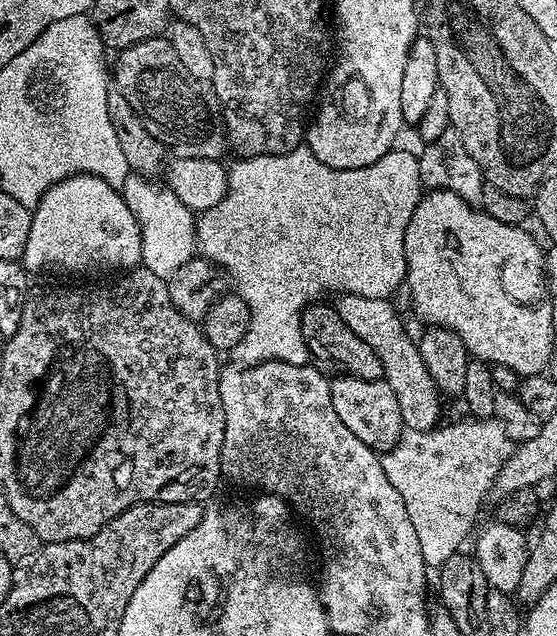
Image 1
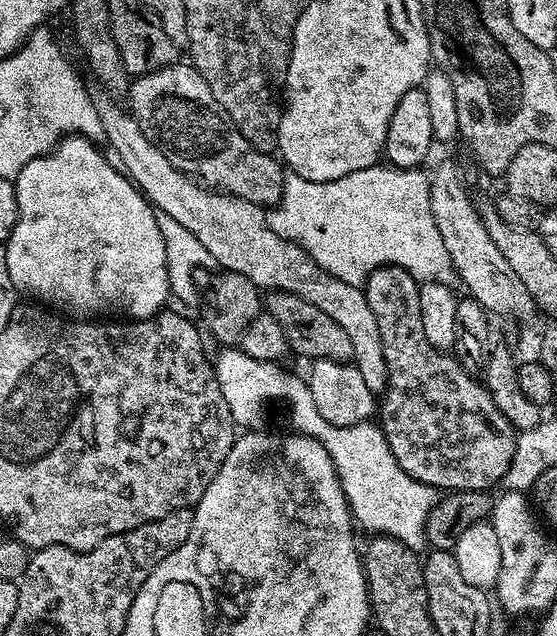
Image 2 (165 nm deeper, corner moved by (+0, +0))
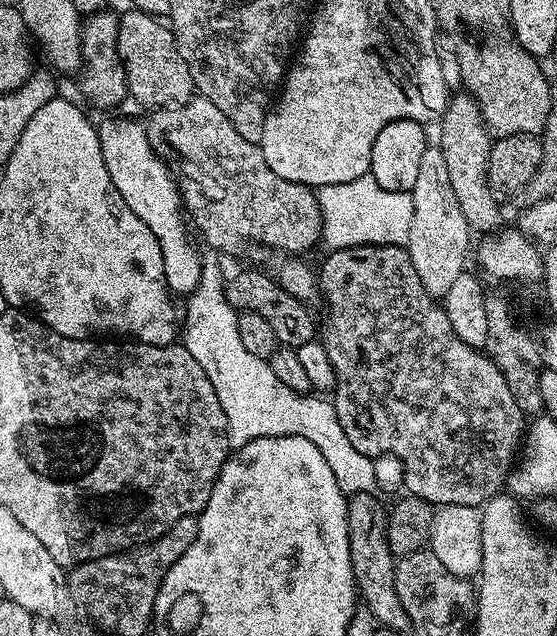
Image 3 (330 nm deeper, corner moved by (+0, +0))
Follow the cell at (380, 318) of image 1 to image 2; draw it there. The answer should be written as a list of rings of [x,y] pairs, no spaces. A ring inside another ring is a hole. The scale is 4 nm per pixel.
[[[101,99],[96,106],[102,118],[103,139],[107,146],[119,151],[126,162],[128,179],[143,192],[149,204],[157,212],[170,214],[174,222],[186,226],[186,230],[190,230],[190,234],[194,234],[194,238],[206,246],[209,257],[220,263],[223,271],[242,274],[261,290],[294,294],[318,306],[322,314],[330,314],[330,318],[334,318],[334,322],[346,330],[352,347],[352,360],[366,386],[370,386],[374,394],[383,393],[388,383],[386,358],[382,354],[378,324],[374,322],[374,312],[366,302],[363,287],[342,282],[342,278],[334,278],[334,274],[326,274],[326,270],[322,270],[322,266],[318,266],[314,258],[306,254],[306,250],[274,234],[261,205],[197,182],[189,173],[173,164],[166,153],[158,150],[158,146],[154,146],[146,134],[142,134],[131,111],[124,109],[123,112],[118,105],[111,104],[116,102],[108,100]]]

